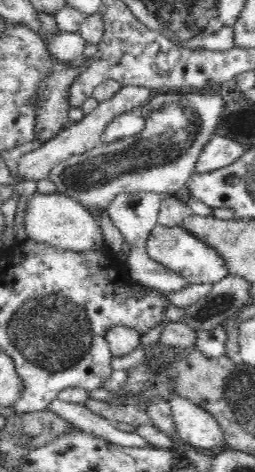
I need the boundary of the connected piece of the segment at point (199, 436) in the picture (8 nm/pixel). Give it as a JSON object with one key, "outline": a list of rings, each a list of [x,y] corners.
{"outline":[[[177,391],[170,392],[169,404],[172,410],[171,418],[175,423],[180,440],[201,448],[225,445],[223,431],[213,415],[197,406],[194,402],[183,398]]]}

